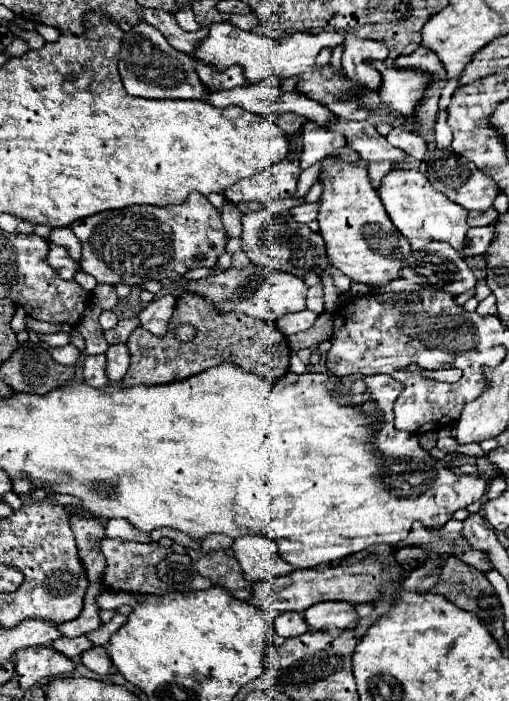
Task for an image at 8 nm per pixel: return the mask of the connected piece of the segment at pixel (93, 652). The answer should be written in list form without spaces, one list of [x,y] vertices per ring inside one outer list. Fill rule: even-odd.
[[[93,646],[89,648],[85,654],[81,654],[81,662],[95,674],[109,674],[111,670],[111,658],[107,654],[107,648],[105,646]]]

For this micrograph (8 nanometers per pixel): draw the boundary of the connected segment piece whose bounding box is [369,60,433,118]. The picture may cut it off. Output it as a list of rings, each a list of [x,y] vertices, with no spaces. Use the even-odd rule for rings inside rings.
[[[369,60],[369,64],[381,74],[381,86],[377,92],[381,96],[383,108],[397,112],[403,118],[415,118],[415,112],[433,78],[427,72],[399,68],[397,64],[389,66],[385,62],[373,60]]]

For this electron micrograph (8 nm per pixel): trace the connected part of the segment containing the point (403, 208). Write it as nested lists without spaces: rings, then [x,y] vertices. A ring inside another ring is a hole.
[[[391,170],[379,186],[381,202],[395,224],[395,228],[407,238],[431,238],[431,240],[443,240],[449,242],[457,252],[463,254],[465,248],[465,234],[469,230],[467,226],[467,210],[463,206],[457,206],[449,198],[445,198],[441,192],[437,192],[425,174],[417,170]]]

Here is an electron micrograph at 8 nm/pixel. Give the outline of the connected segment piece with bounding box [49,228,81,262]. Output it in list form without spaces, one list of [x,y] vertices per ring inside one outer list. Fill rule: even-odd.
[[[53,228],[51,234],[49,234],[49,242],[57,244],[57,246],[65,246],[69,250],[69,254],[71,254],[73,260],[77,260],[77,262],[81,260],[79,258],[79,254],[81,254],[79,252],[79,240],[71,232],[71,228]]]

